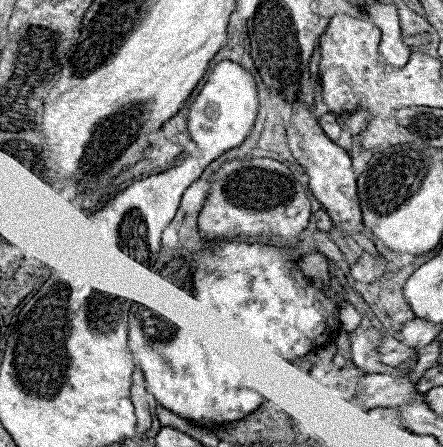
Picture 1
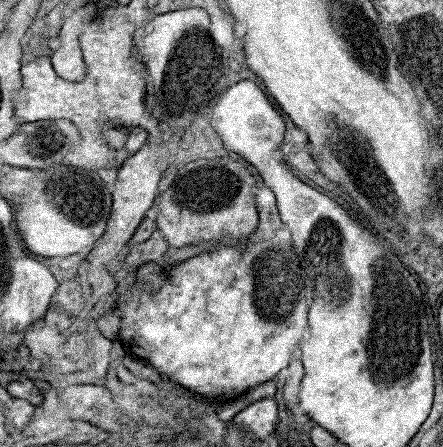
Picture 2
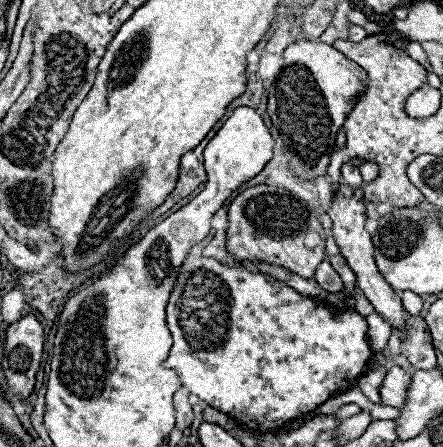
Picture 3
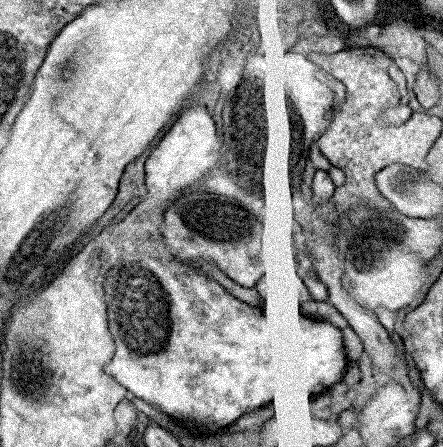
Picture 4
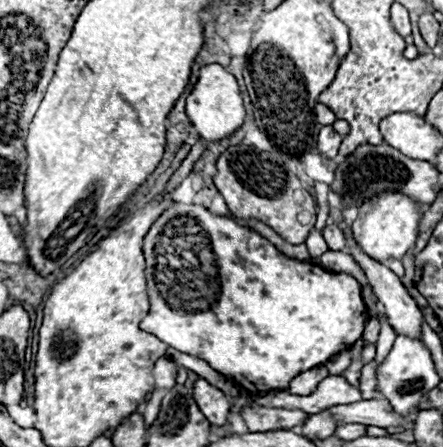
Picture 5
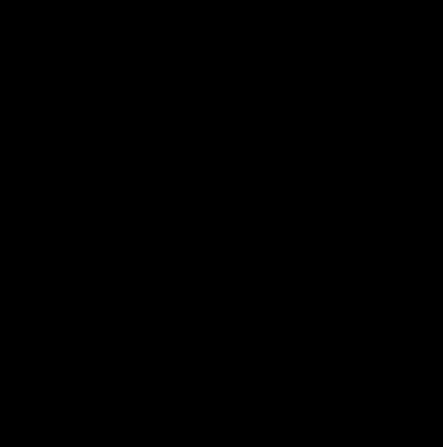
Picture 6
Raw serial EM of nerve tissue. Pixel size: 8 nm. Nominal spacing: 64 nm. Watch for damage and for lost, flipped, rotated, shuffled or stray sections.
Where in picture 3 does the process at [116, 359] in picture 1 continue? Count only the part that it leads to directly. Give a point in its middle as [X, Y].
[107, 404]

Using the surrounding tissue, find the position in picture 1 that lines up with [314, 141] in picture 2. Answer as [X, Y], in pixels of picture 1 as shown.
[154, 128]

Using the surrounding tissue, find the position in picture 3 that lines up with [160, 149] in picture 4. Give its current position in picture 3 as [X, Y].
[215, 138]

